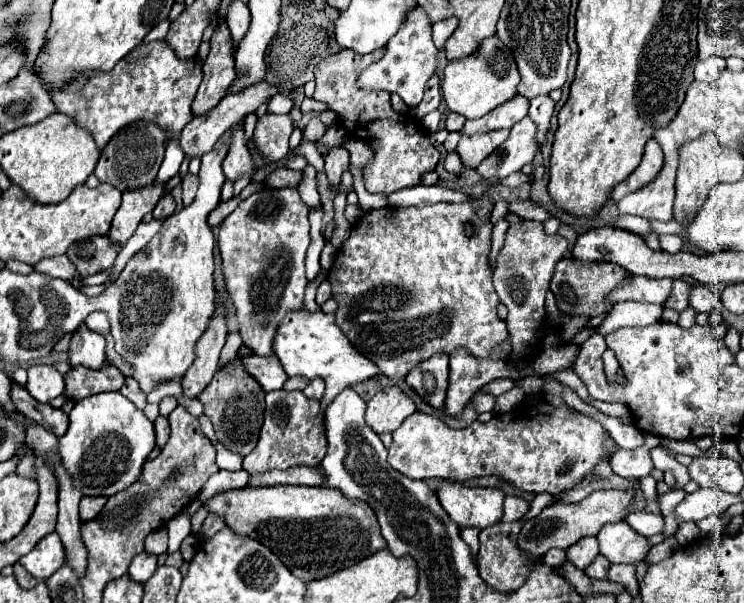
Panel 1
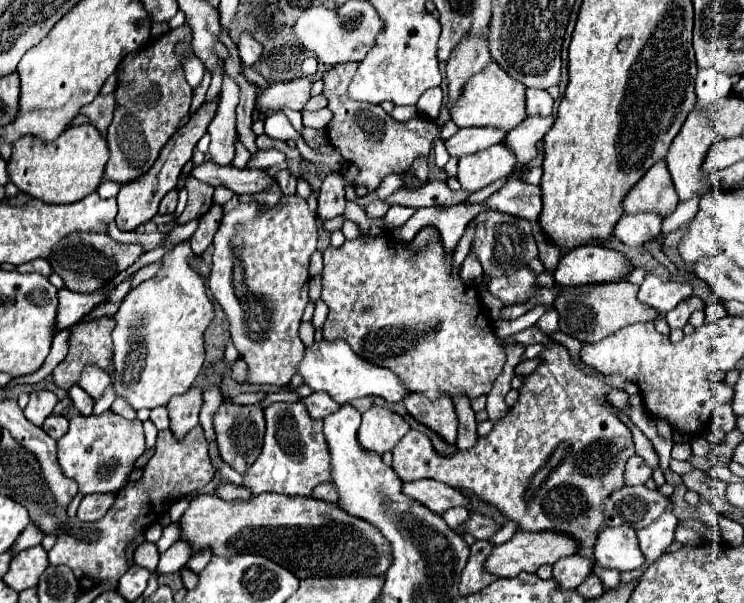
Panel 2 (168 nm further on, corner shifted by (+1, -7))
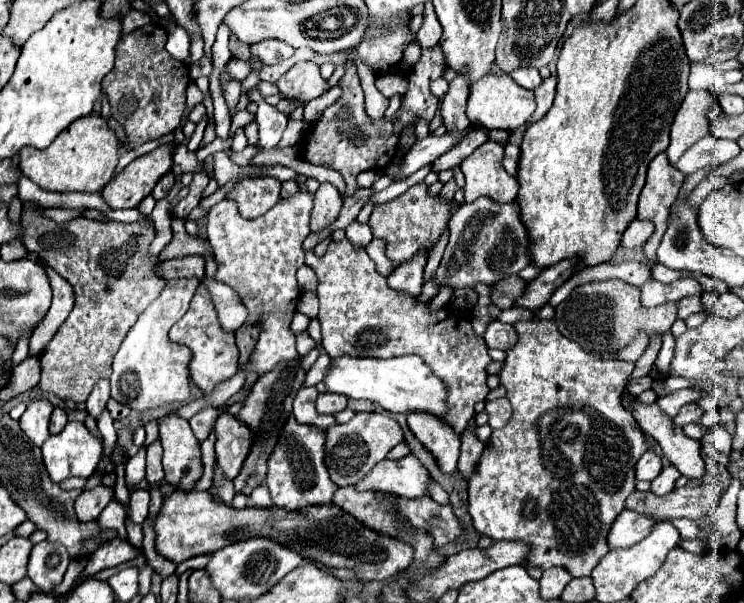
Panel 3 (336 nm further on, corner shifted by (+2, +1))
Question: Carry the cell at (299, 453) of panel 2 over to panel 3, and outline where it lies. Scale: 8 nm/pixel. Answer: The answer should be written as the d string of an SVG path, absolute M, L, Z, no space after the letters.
M294 416L288 418L288 422L280 430L278 444L274 446L274 452L268 460L268 474L266 474L266 488L270 490L270 500L276 506L282 506L286 510L300 510L310 504L328 504L332 502L332 494L336 490L336 484L330 480L328 468L326 468L326 432L322 428L310 428L310 424L298 424Z

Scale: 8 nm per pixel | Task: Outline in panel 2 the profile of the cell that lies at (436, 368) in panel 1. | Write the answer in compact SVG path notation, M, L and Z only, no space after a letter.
M409 394L403 400L407 414L411 414L419 424L431 428L439 434L447 444L455 444L457 440L457 414L451 400L439 400L439 404L431 404L425 396Z

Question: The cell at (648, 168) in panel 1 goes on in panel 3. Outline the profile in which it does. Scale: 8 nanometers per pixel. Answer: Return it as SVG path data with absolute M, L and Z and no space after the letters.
M658 154L650 162L646 184L642 188L640 202L638 202L638 218L652 220L656 226L656 232L650 236L650 240L644 246L644 254L648 260L656 260L656 248L666 232L670 206L678 198L682 184L684 184L684 174L678 172L668 162L666 154Z

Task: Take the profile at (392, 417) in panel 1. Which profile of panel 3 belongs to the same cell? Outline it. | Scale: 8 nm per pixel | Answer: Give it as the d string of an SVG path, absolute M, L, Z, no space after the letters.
M358 412L348 424L330 426L326 438L326 466L332 482L336 486L356 484L402 440L404 432L400 424L382 412Z

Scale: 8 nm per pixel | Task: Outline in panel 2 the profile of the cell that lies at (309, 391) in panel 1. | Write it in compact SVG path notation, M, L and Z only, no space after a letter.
M313 392L311 396L303 398L303 404L307 406L309 416L315 420L323 420L325 416L339 410L339 404L335 400L331 400L331 396L327 396L325 392Z

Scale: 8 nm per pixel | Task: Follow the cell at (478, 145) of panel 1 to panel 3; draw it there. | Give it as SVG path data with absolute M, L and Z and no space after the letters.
M488 140L462 160L466 202L474 202L480 196L490 196L496 202L512 202L516 198L518 180L502 168L502 148L502 144Z

